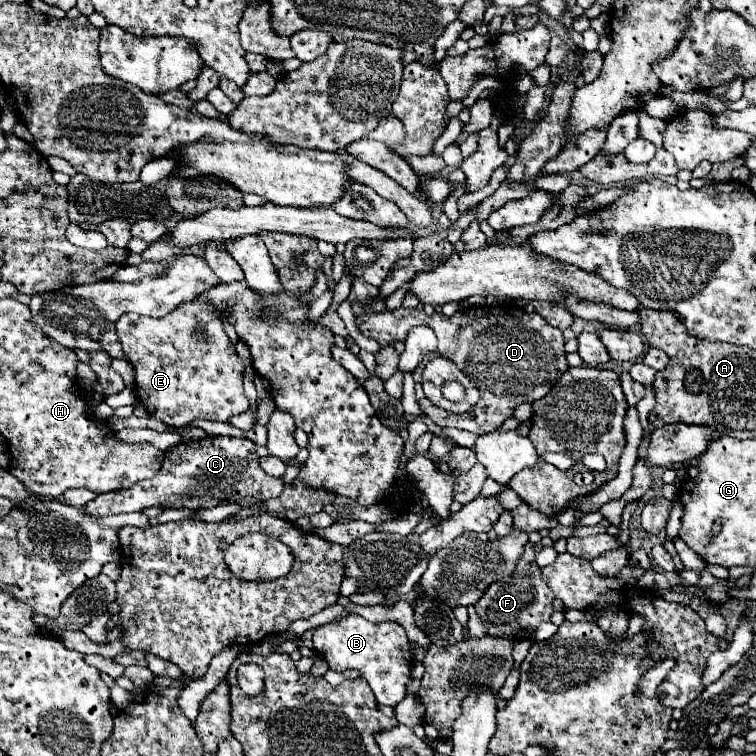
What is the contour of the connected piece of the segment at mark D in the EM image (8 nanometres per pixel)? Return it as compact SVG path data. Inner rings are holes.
M512 303L510 305L496 305L496 307L488 307L488 305L470 307L470 309L458 311L454 317L444 317L442 313L434 313L428 317L422 309L400 307L396 311L364 313L360 317L356 317L356 325L362 335L376 339L380 345L404 341L410 327L414 327L414 325L430 325L438 335L438 355L452 359L460 367L460 371L464 371L472 379L472 383L480 389L480 401L476 403L476 407L472 411L468 411L464 415L454 415L454 413L448 413L438 407L420 407L420 409L422 409L422 413L430 415L430 419L440 427L466 429L466 431L472 431L478 435L496 431L508 417L512 417L514 409L520 403L532 403L532 401L544 397L550 391L550 387L560 379L560 375L568 369L562 331L548 325L538 313L528 313Z

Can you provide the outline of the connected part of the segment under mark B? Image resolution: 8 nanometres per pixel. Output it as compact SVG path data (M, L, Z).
M348 613L346 617L334 619L314 629L314 649L328 661L330 669L334 671L358 669L362 677L368 681L380 705L396 707L404 699L414 659L404 627L400 623L396 621L370 623L356 613Z

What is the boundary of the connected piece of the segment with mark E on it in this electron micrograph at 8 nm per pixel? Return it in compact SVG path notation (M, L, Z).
M196 297L158 319L126 313L116 321L116 333L136 371L140 403L166 425L186 427L198 419L230 421L250 407L244 391L244 363L210 301Z

